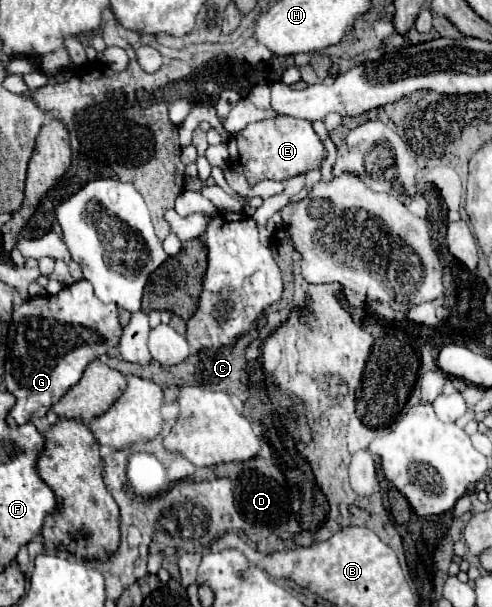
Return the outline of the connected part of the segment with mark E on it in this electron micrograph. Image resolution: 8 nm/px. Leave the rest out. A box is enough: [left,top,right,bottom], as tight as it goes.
[231,116,327,186]

